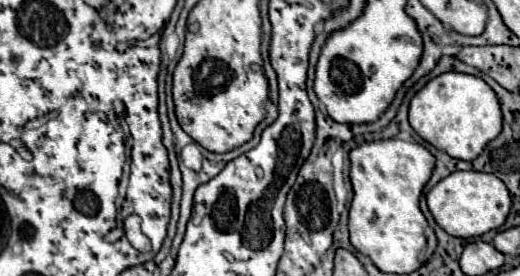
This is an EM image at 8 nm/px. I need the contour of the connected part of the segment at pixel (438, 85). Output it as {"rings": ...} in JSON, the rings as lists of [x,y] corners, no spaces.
{"rings":[[[445,72],[427,82],[411,100],[409,122],[425,142],[459,160],[477,158],[503,128],[501,106],[491,86],[477,76],[459,72]]]}

